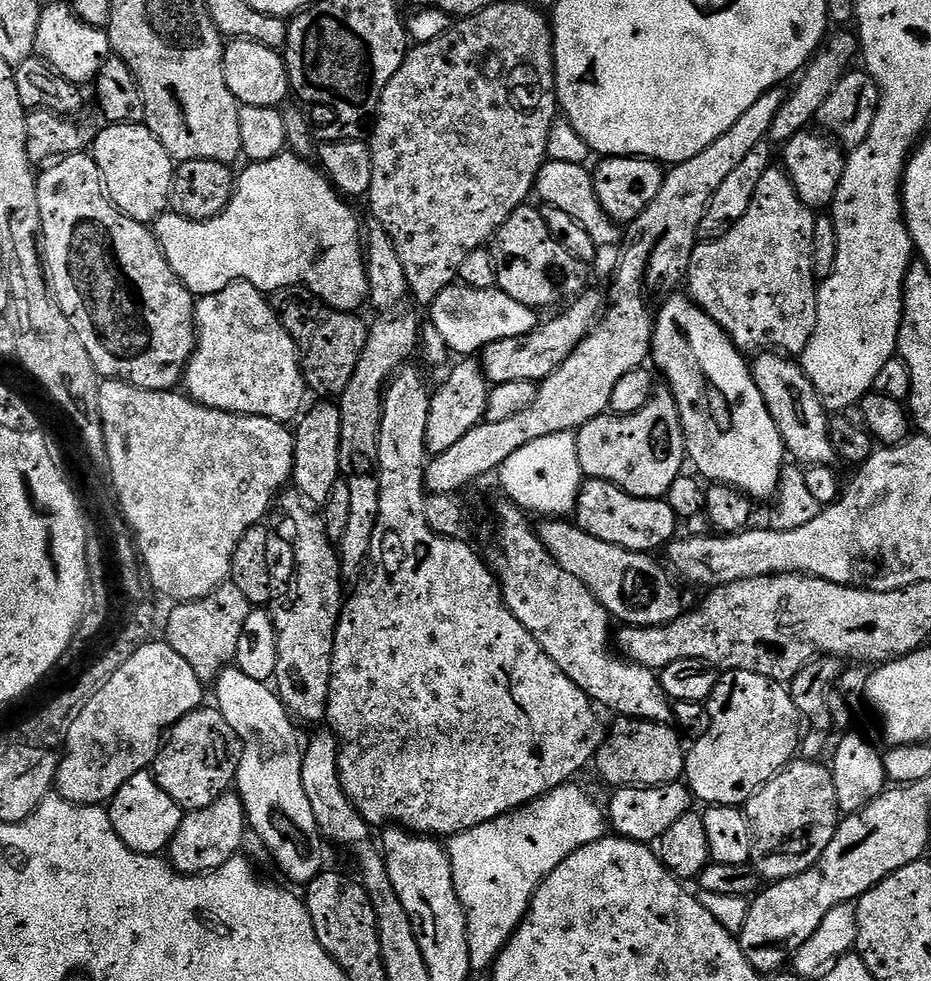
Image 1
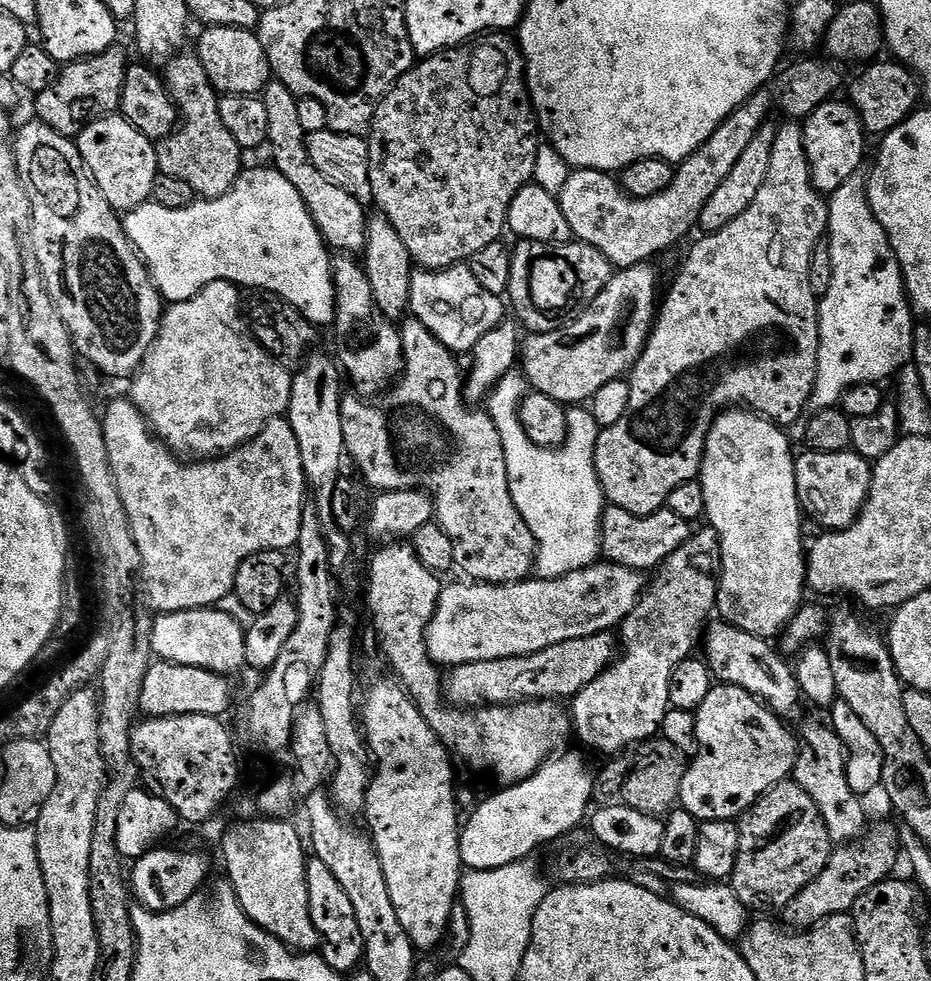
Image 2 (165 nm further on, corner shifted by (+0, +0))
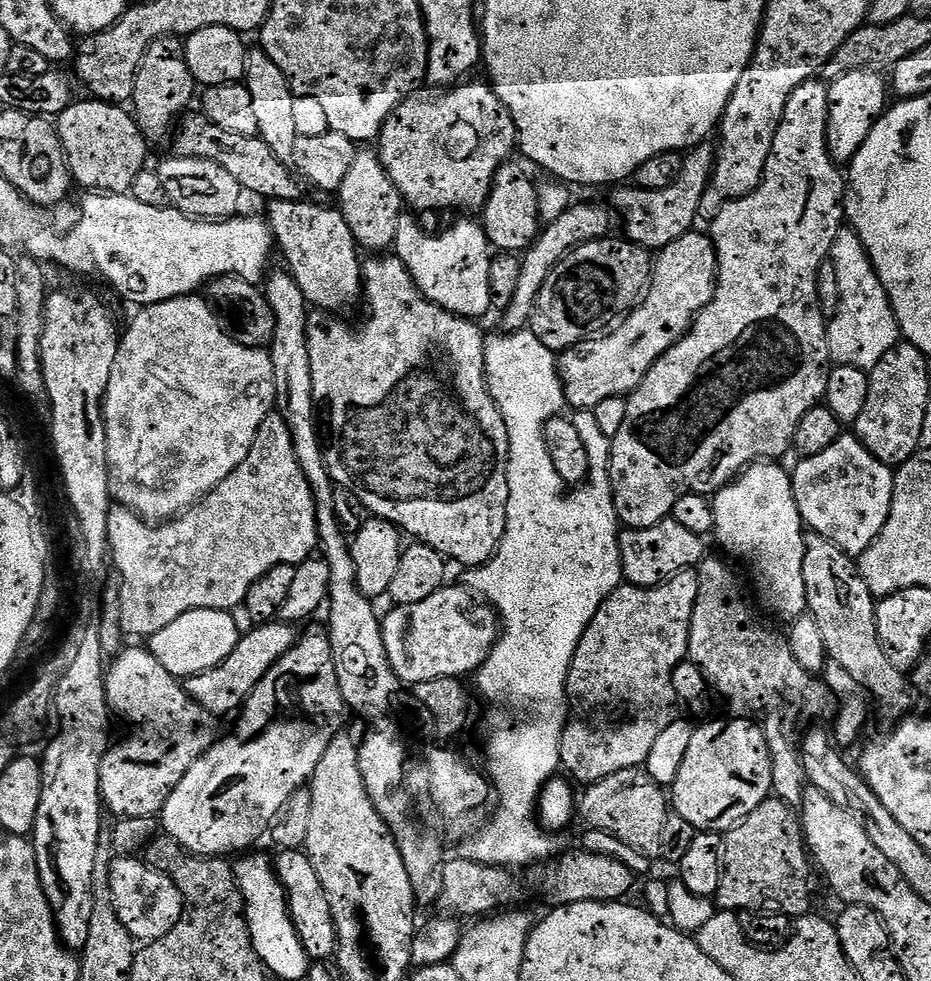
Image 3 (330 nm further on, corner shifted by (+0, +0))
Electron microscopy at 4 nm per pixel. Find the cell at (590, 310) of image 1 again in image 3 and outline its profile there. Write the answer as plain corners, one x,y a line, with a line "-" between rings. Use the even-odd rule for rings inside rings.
693,230
659,249
648,291
621,319
625,320
609,336
586,339
559,353
558,371
566,404
594,410
598,402
606,402
611,396
627,397
646,378
650,366
688,332
697,312
712,300
715,289
716,248
711,235

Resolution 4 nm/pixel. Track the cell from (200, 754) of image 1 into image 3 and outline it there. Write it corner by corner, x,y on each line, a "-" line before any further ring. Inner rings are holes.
125,647
120,655
107,665
104,678
104,694
108,700
108,710
124,724
140,728
133,736
128,736
110,752
110,763
100,774
100,795
105,809
113,812
116,818
159,817
170,794
186,778
190,766
201,760
217,739
218,731
212,723
214,717
185,690
183,683
172,676
165,666
156,659
147,647

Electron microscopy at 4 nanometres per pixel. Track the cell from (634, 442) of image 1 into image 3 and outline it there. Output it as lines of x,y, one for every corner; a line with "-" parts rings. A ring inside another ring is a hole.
813,78
802,82
794,94
790,94
790,102
786,102
786,110
782,114
782,122
778,122
778,134
774,134
774,146
770,146
770,158
766,158
766,170
760,185
746,198
738,198
726,206
710,222
712,244
716,248
716,289
712,300
697,312
692,327
642,378
642,382
627,397
626,419
623,420
618,434
611,437
608,453
608,473
612,483
612,497
616,507
619,523
624,528
645,528
669,519
672,507
678,498
687,492
715,494
731,483
749,464
757,462
776,462
787,448
791,448
794,430
798,430
798,422
806,410
817,407
824,399
826,382
830,371
828,355
828,326
826,318
818,302
816,279
818,270
832,255
832,247
838,234
845,227
844,190
845,177
841,169
830,158
826,142
826,126
828,125
828,84
823,79

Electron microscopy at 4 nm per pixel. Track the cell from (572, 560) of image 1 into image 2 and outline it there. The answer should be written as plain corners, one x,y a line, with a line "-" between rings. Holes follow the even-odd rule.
709,623
702,636
702,652
704,648
703,655
713,677
719,683
733,684
746,690
751,696
768,705
777,716
787,717
787,712
802,700
793,665
787,664
783,660
785,657
779,651
776,653
769,641
754,634
746,634
746,630
738,630
732,624
715,623

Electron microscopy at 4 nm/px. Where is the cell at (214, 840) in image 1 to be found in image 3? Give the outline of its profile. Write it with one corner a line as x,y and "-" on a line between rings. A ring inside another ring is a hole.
121,856
113,859
108,894
112,905
137,941
151,942
170,934
182,914
182,894
166,874
154,870
143,859

